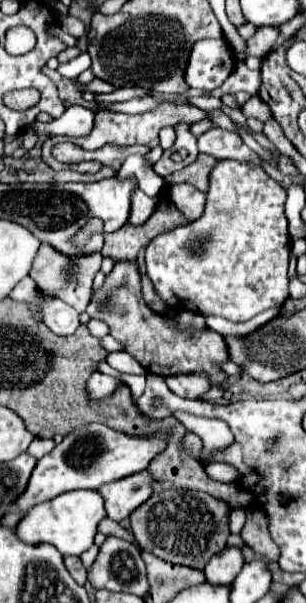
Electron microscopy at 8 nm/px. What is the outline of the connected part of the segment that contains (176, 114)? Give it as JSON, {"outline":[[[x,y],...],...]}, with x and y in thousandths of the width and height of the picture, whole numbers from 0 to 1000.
{"outline":[[[526,172],[487,186],[467,189],[402,189],[402,186],[363,186],[330,182],[310,192],[310,212],[278,229],[239,229],[239,239],[376,239],[389,242],[471,240],[490,247],[520,240],[520,217],[533,209],[572,209],[572,206],[637,206],[683,196],[676,186],[650,182],[631,172]]]}

